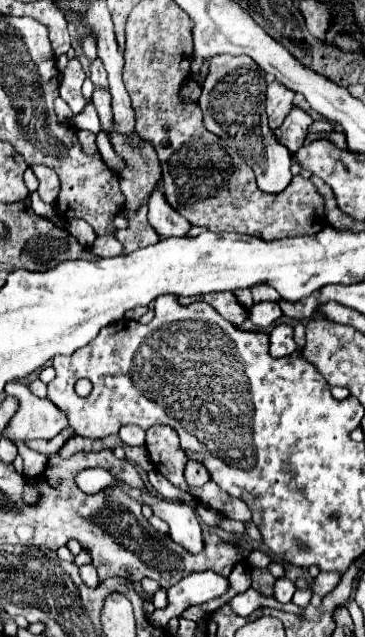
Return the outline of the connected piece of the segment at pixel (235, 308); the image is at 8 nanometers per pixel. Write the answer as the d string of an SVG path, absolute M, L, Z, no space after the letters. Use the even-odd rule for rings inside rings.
M223 291L223 293L217 293L217 295L205 295L205 297L179 297L179 301L183 305L191 305L193 301L205 301L209 303L223 319L227 319L229 323L233 323L235 327L239 327L245 319L247 319L247 309L237 301L237 297L229 291Z

